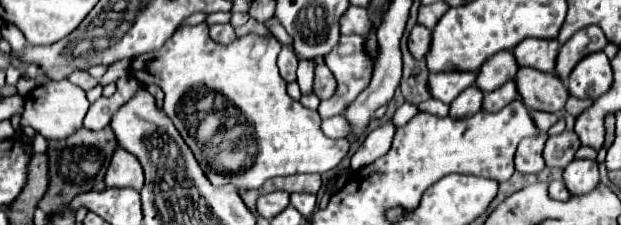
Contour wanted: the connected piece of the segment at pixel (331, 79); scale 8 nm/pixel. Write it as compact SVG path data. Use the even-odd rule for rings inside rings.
M319 62L319 64L315 66L315 84L313 84L313 92L315 92L321 100L329 100L329 98L337 92L335 76L331 74L331 70L327 68L325 62Z

